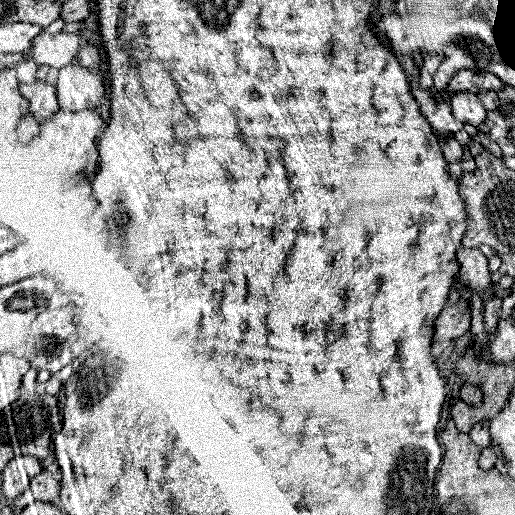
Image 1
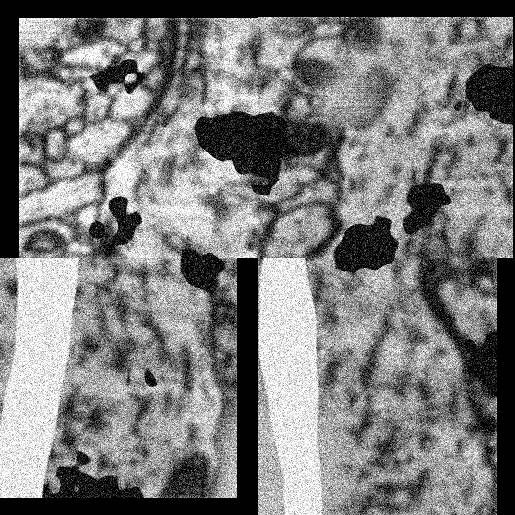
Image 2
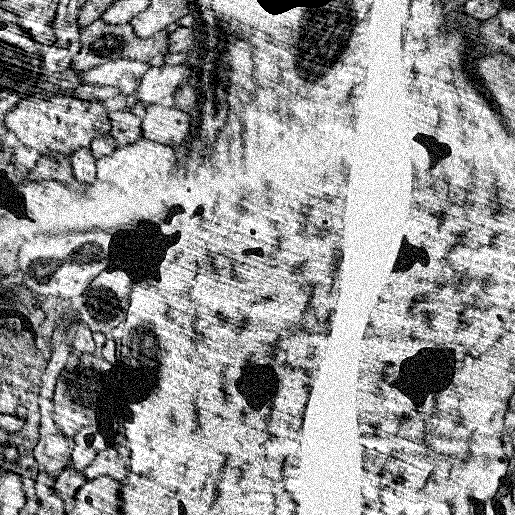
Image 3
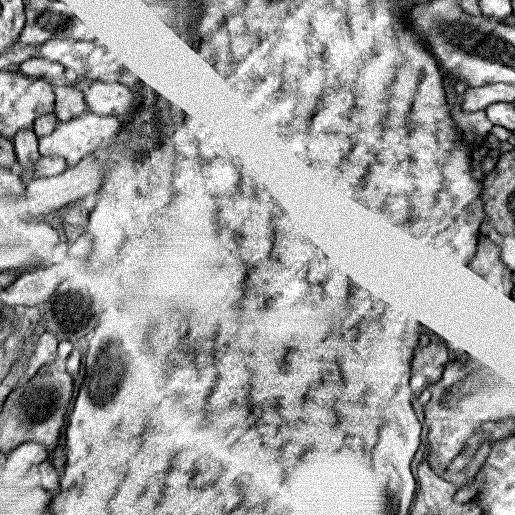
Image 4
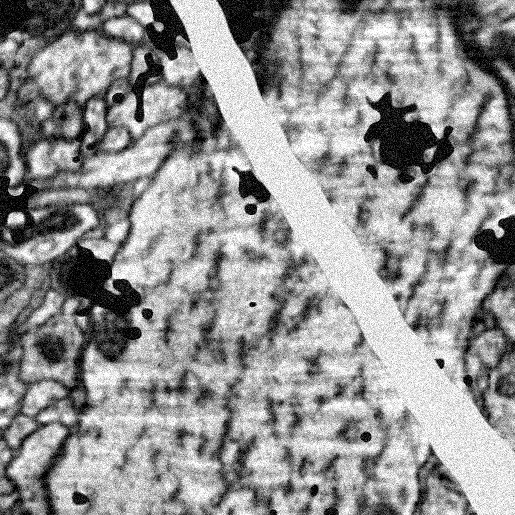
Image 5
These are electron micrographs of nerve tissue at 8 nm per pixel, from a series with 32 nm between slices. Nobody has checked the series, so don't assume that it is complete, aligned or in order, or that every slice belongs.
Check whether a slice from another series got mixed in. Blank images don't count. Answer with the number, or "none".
none

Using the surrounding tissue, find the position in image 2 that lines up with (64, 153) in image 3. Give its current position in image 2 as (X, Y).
(39, 136)

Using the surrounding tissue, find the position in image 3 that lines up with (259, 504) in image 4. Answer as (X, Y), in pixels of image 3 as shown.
(289, 514)

